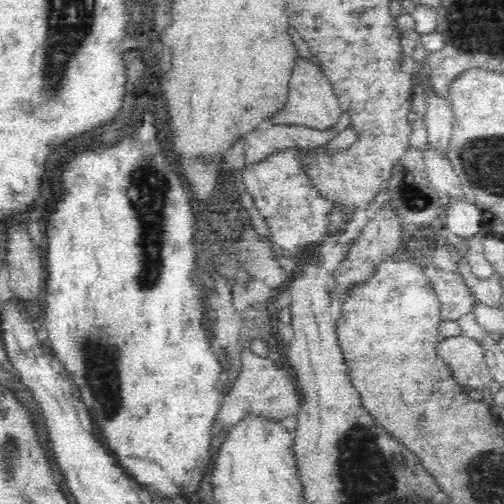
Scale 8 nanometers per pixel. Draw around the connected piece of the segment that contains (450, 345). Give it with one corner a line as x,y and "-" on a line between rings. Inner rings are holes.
462,334
448,337
439,342
437,350
466,391
470,388
484,389
493,381
485,347
479,338

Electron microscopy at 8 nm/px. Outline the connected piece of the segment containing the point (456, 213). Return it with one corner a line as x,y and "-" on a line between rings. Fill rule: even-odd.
452,202
448,209
448,230
456,235
462,243
468,244
468,240
482,236
488,238
494,236
492,232
487,231
485,223
480,220
480,209
474,206
474,203
466,204
464,202

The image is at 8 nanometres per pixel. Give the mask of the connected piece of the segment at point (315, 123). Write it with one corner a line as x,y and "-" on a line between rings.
300,59
293,70
289,86
289,99
284,110
273,120
286,126
300,126
318,132
340,134
340,116
343,108
340,99
330,86
330,81
322,73
321,67
314,65
311,60

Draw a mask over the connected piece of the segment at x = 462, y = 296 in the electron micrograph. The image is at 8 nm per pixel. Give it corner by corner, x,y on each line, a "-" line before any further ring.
436,267
436,273
431,278
431,285
441,300
443,320
457,321
462,314
472,310
474,299
468,293
468,287
462,283
457,272
446,272

